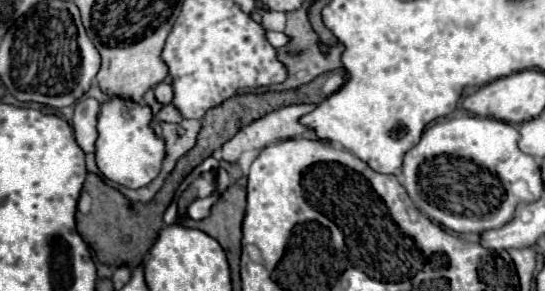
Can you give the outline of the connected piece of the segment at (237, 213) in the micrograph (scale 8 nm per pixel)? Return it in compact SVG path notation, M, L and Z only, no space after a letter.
M234 183L222 199L218 207L214 207L212 215L204 221L194 223L196 229L202 229L210 237L214 237L220 247L226 251L226 257L236 263L240 259L242 249L242 221L246 215L246 183Z

